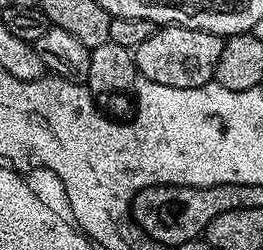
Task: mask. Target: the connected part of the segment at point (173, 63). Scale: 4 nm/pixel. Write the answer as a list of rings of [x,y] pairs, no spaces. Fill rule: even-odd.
[[[163,25],[153,33],[153,37],[149,37],[149,41],[141,41],[141,45],[133,49],[135,70],[142,78],[157,81],[157,85],[193,89],[214,80],[223,45],[224,40],[220,36],[208,31]]]

